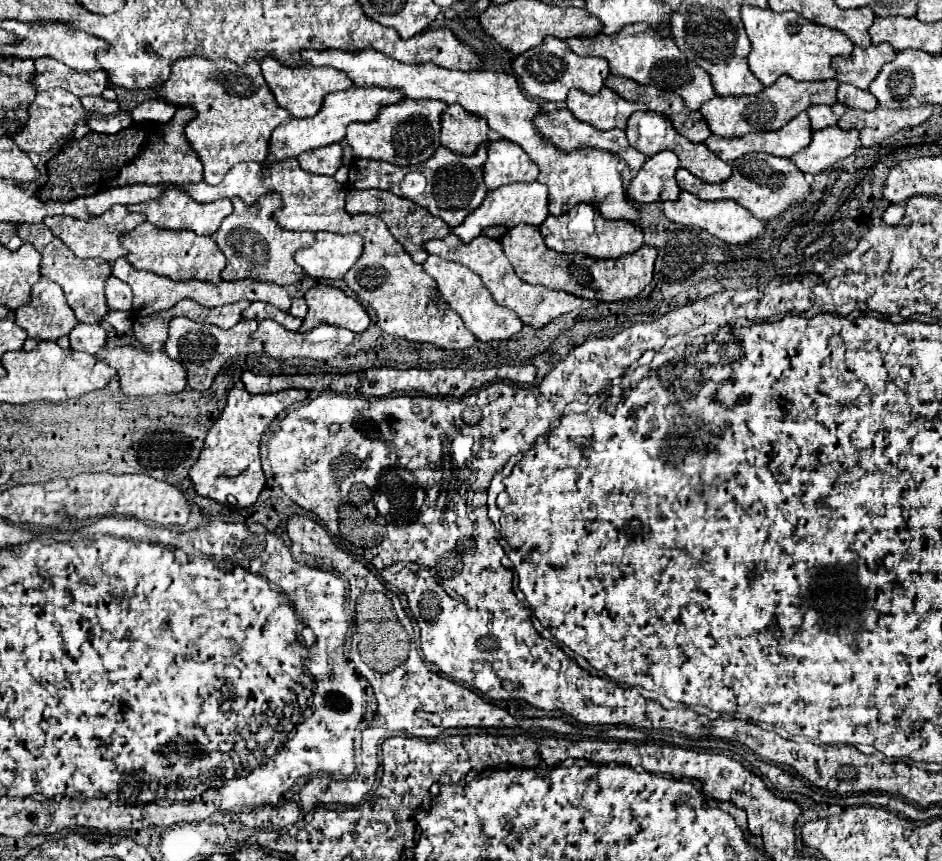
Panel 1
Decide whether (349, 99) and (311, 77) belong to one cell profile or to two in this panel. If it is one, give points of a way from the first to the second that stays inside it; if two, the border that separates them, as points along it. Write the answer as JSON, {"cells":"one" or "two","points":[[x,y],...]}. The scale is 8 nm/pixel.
{"cells":"two","points":[[293,117],[309,118],[316,116],[324,103],[324,98],[328,94],[349,90],[353,85]]}

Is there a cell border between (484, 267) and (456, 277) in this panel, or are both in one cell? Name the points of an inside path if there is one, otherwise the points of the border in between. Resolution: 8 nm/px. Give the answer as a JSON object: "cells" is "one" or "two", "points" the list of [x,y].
{"cells":"two","points":[[439,256],[444,258],[444,260],[458,263],[461,267],[469,268],[469,271],[480,276],[481,283],[489,290],[490,295]]}

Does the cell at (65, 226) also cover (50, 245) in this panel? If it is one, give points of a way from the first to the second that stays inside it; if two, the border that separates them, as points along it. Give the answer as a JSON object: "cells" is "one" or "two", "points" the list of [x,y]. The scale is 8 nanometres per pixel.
{"cells":"two","points":[[43,222],[50,228],[54,236],[57,236],[64,244],[68,245],[68,248],[77,257],[83,259],[101,258],[112,264]]}

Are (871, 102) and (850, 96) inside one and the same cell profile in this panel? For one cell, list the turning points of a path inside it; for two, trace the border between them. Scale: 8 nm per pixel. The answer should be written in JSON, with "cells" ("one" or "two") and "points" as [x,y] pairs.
{"cells":"one","points":[[860,101]]}

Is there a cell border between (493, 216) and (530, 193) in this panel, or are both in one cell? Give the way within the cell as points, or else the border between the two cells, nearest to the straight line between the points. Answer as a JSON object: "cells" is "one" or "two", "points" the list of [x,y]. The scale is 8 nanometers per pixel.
{"cells":"one","points":[[512,197]]}

